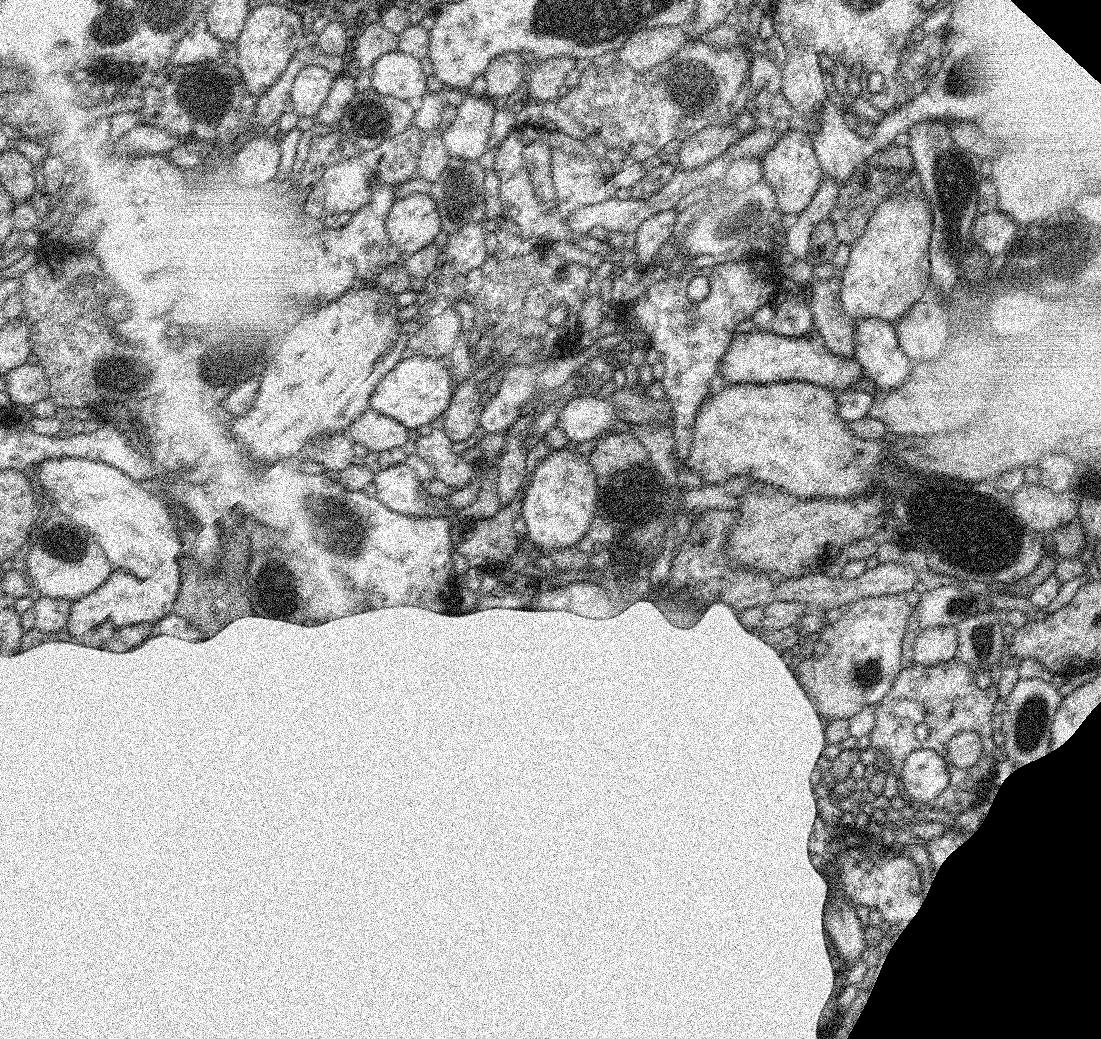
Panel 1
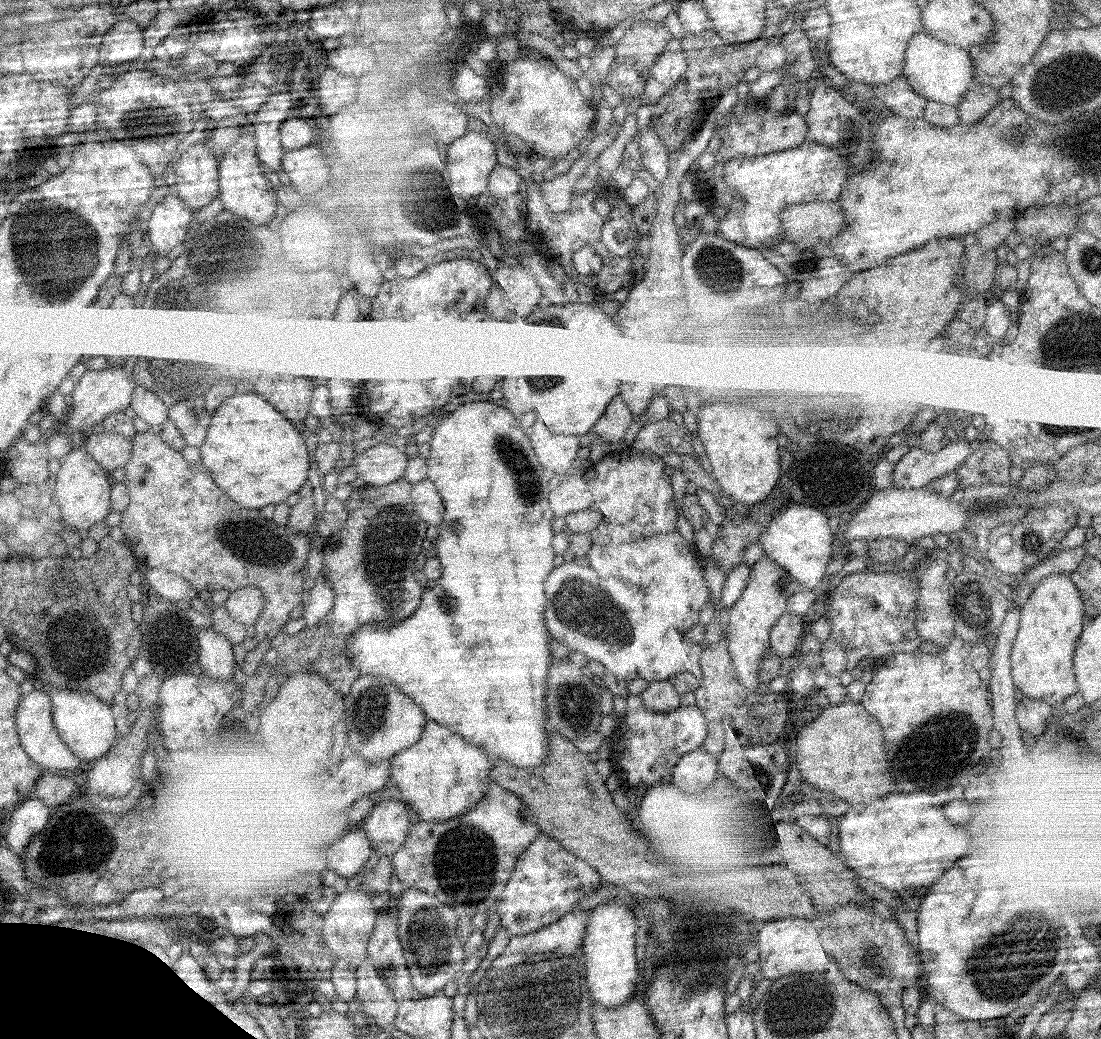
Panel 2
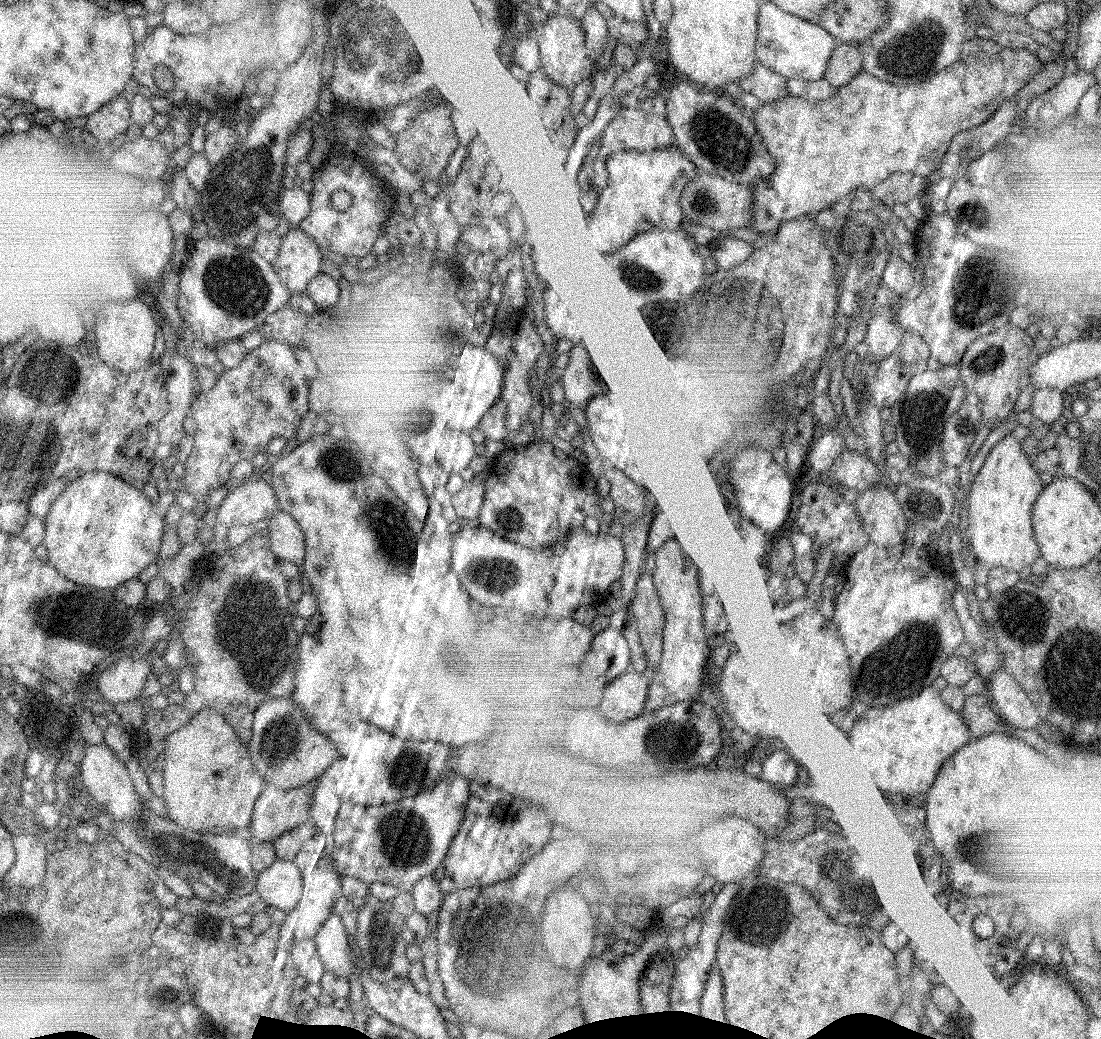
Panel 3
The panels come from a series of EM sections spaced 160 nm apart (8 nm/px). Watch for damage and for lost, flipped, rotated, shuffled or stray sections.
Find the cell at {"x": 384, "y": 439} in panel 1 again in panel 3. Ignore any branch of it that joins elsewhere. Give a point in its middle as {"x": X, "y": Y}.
{"x": 452, "y": 449}

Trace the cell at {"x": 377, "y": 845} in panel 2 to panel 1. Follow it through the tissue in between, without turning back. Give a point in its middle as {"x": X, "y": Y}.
{"x": 52, "y": 615}

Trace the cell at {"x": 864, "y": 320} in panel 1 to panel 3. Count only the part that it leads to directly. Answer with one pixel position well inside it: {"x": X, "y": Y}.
{"x": 794, "y": 48}

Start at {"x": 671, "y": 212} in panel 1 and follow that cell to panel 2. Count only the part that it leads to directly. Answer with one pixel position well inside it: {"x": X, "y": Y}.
{"x": 655, "y": 157}

